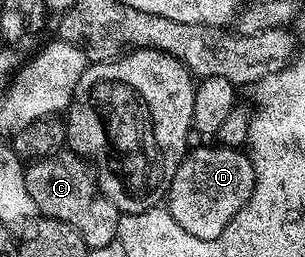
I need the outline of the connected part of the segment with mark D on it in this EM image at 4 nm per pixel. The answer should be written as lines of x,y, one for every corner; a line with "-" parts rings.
194,145
186,153
179,168
175,168
167,195
167,213
183,232
191,232
191,236
199,236
199,240
215,240
235,212
247,204
255,188
255,170
248,153
232,146
212,145

